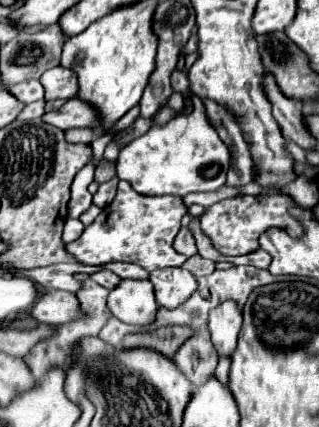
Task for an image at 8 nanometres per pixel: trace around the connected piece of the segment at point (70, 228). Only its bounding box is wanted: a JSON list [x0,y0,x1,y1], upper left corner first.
[62,220,84,242]

